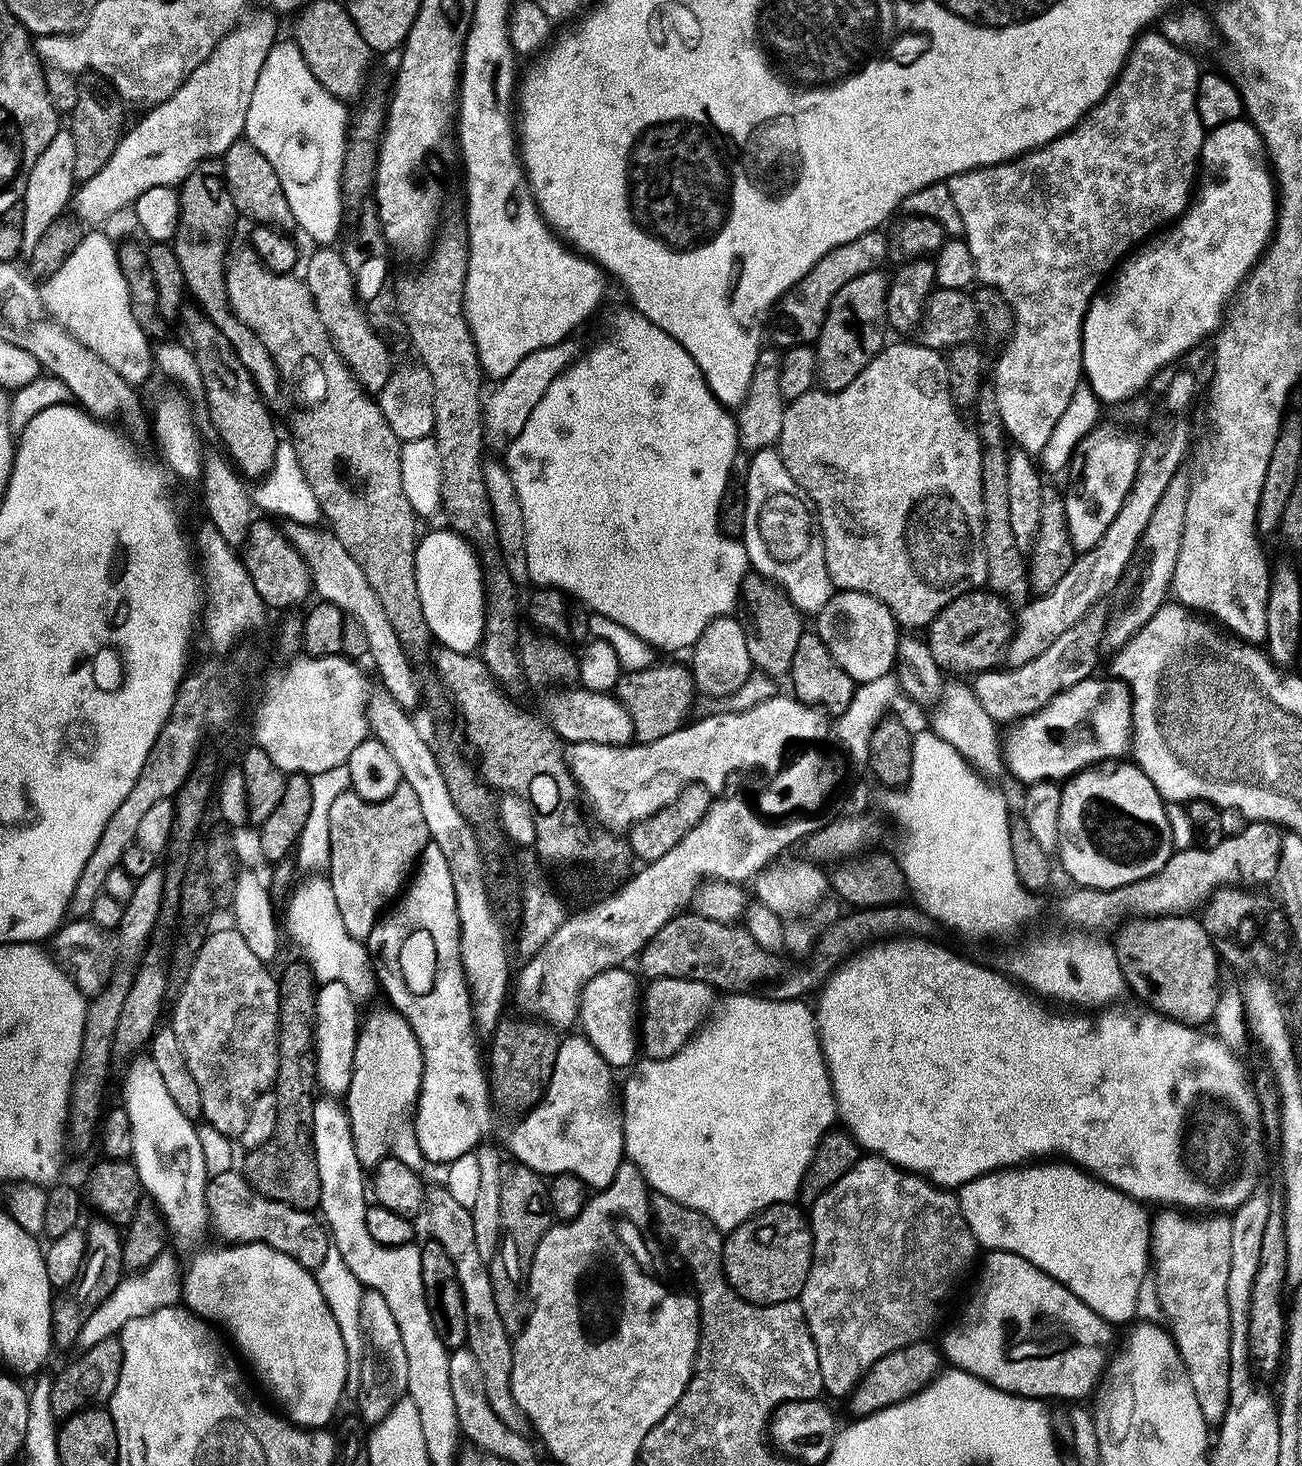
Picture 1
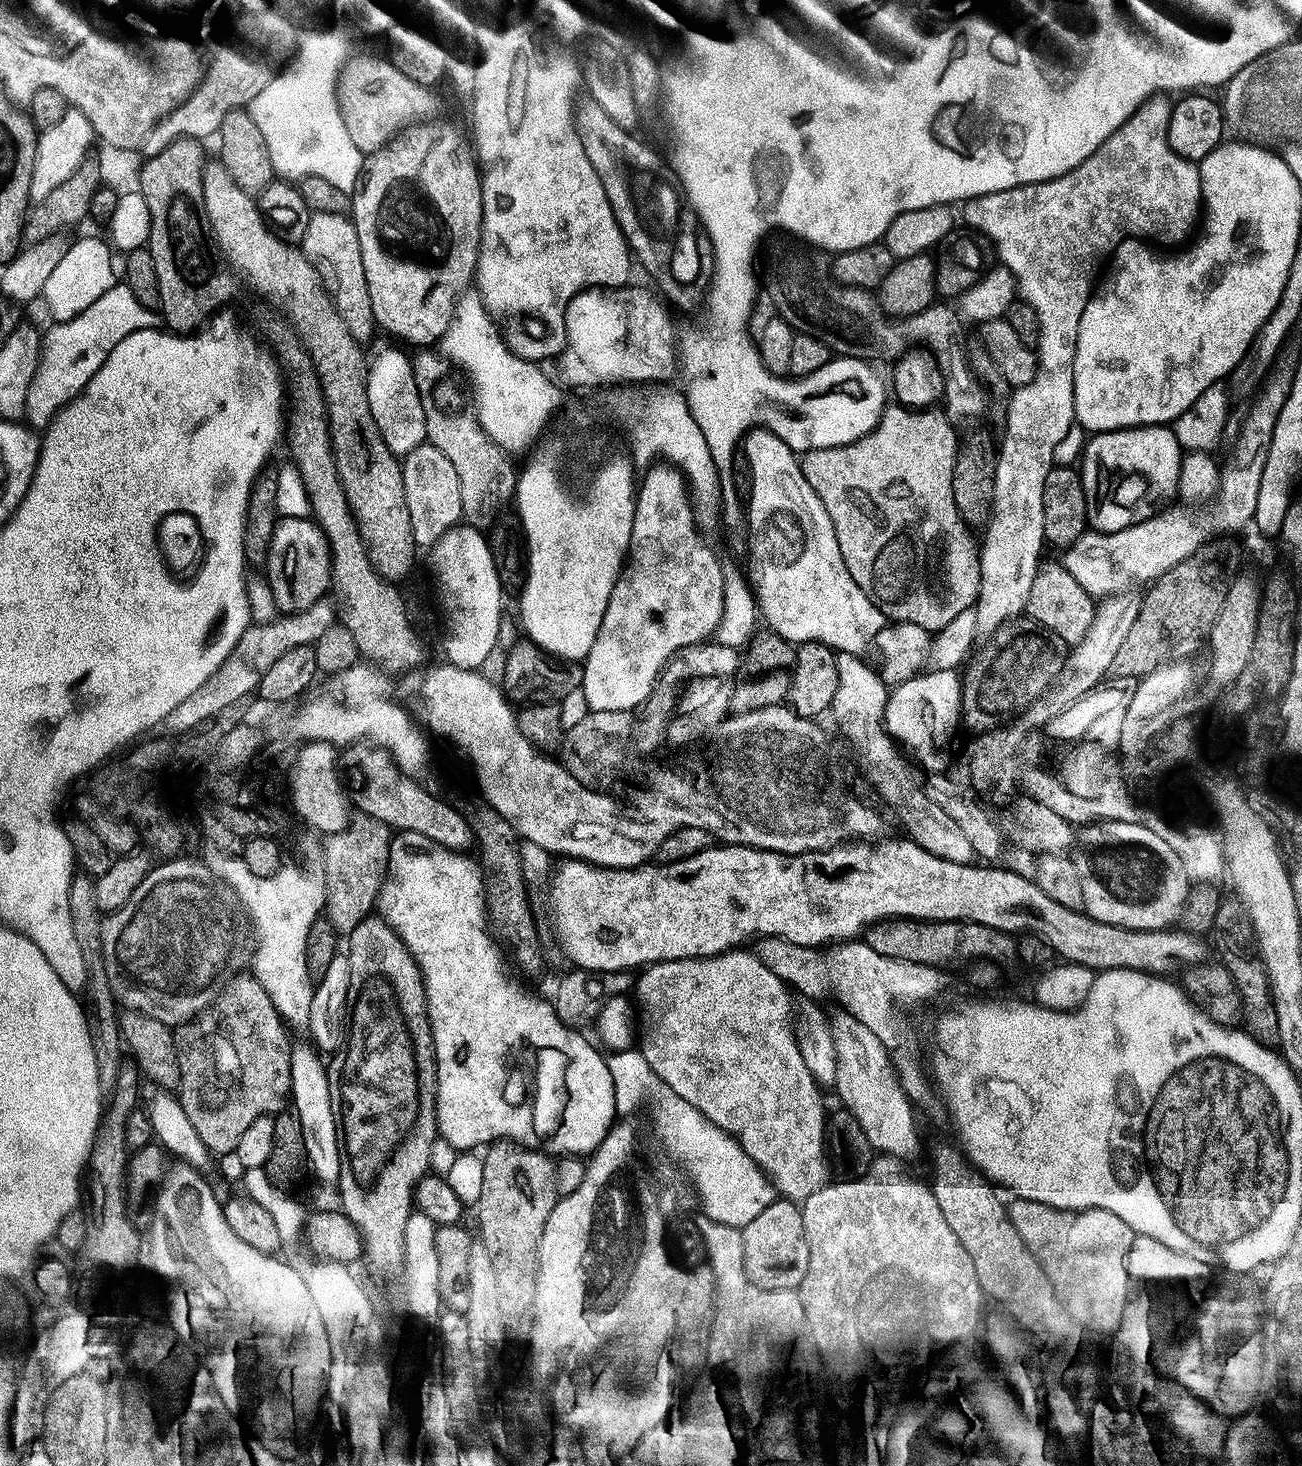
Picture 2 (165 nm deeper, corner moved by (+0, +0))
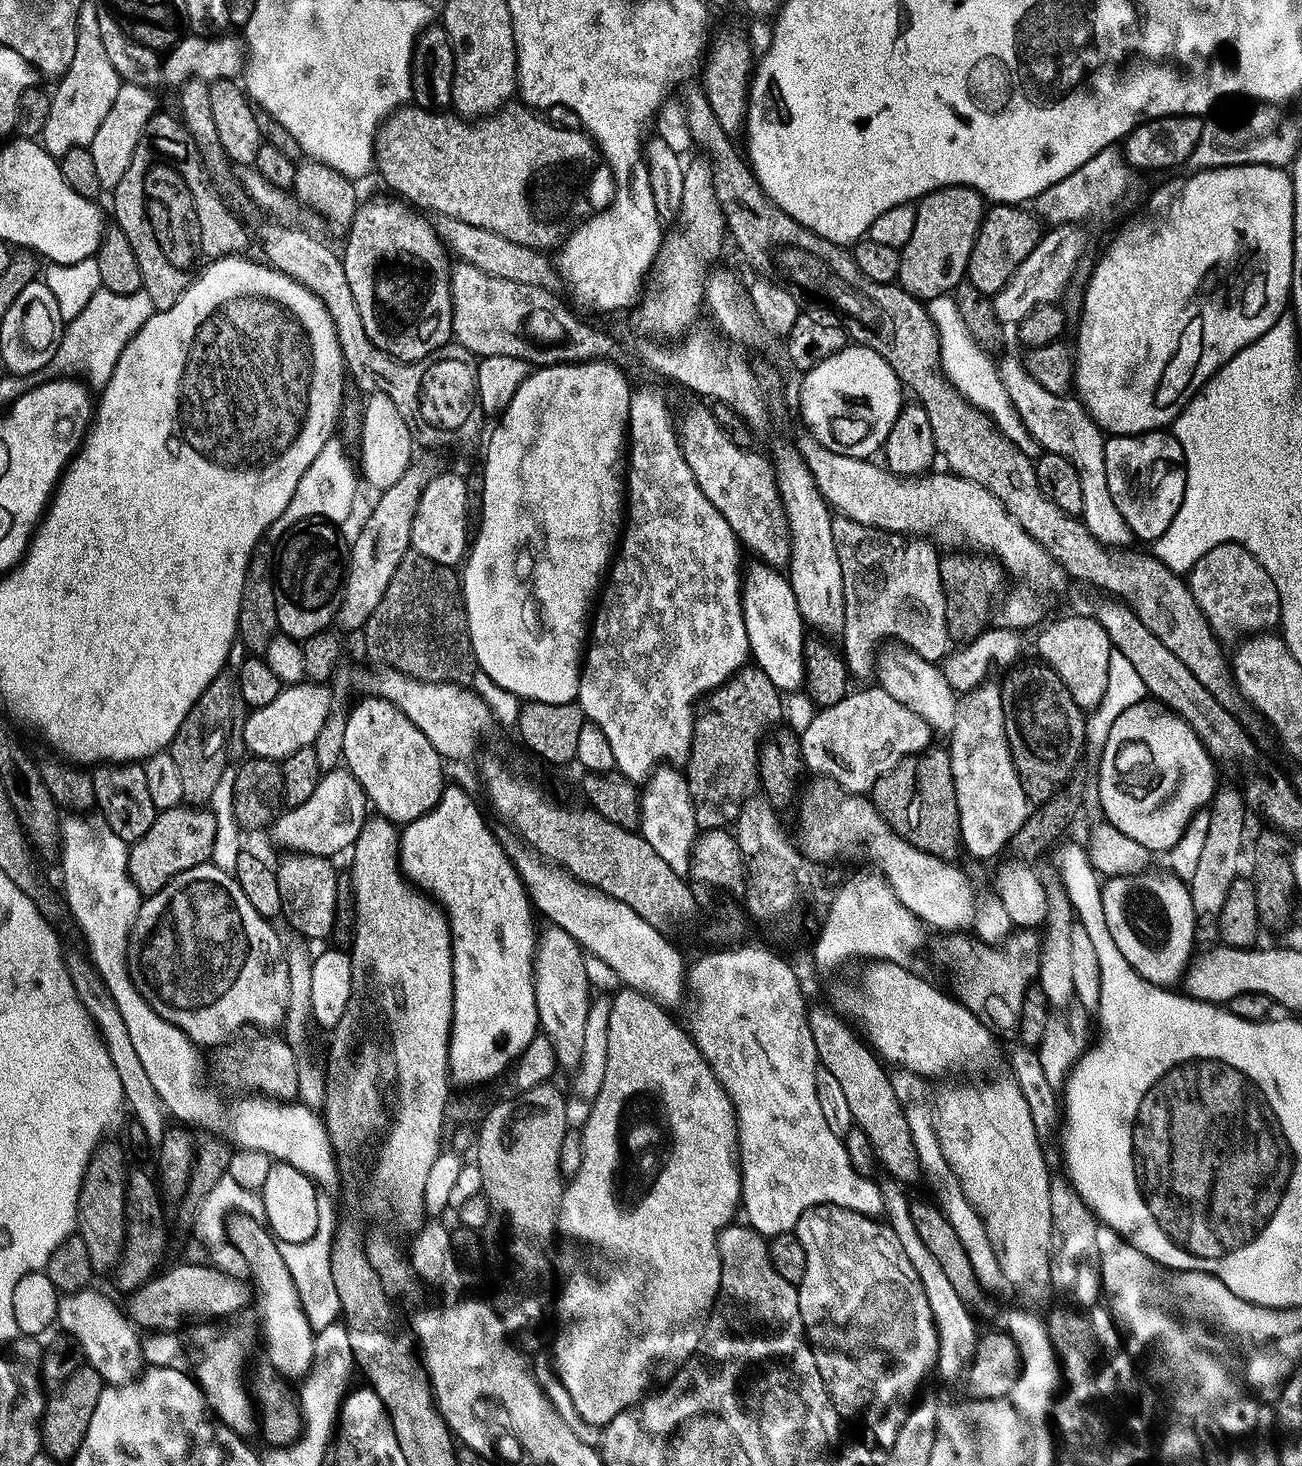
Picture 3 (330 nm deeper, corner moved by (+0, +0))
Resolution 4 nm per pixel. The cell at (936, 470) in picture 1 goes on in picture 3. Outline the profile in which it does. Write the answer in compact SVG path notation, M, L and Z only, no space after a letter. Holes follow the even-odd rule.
M841 515L833 519L832 529L838 562L842 562L846 602L842 655L849 673L860 680L871 677L874 651L878 646L876 640L883 641L885 638L895 638L900 642L929 640L933 657L947 656L950 627L942 579L939 578L941 553L927 539L905 538L899 532L862 526Z

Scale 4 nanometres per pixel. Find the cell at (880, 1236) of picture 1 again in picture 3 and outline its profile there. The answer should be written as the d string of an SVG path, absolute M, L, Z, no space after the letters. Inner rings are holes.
M819 1204L802 1214L798 1218L794 1229L798 1242L802 1242L802 1250L806 1250L806 1274L798 1285L798 1306L802 1314L804 1331L808 1338L808 1345L812 1347L814 1362L818 1366L818 1374L822 1374L822 1382L834 1402L836 1411L840 1413L845 1421L861 1420L868 1427L868 1432L881 1444L884 1450L894 1446L898 1432L902 1429L903 1420L907 1418L909 1409L912 1408L917 1399L916 1391L920 1383L936 1367L936 1355L939 1352L939 1338L936 1333L934 1318L931 1316L930 1302L927 1301L926 1292L923 1290L922 1282L919 1281L918 1273L910 1264L902 1245L898 1242L895 1232L887 1223L879 1219L863 1216L860 1212L839 1208L836 1204Z

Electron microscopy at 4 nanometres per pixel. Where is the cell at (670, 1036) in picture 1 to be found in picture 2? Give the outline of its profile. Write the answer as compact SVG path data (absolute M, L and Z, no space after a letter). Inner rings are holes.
M729 950L727 952L720 953L719 956L701 956L699 960L663 960L660 964L649 964L635 977L634 980L634 993L636 992L636 1000L634 998L634 1008L638 1013L638 1049L642 1054L642 1058L646 1058L646 1062L650 1066L650 1070L654 1070L654 1074L658 1074L658 1078L670 1090L674 1090L674 1094L678 1094L678 1098L682 1098L690 1106L694 1106L705 1118L709 1120L714 1126L724 1129L730 1136L735 1136L736 1140L740 1144L740 1149L746 1153L747 1156L756 1164L757 1168L768 1177L773 1189L781 1197L787 1198L793 1202L803 1202L811 1192L817 1192L819 1188L824 1187L826 1181L830 1176L830 1169L826 1159L826 1153L824 1151L824 1118L826 1115L826 1108L823 1108L820 1102L819 1091L816 1082L812 1079L811 1074L806 1068L802 1060L802 1055L798 1052L798 1046L795 1044L794 1034L792 1033L792 1017L794 1015L794 1006L792 1008L792 1000L790 995L790 989L783 980L774 975L770 970L766 970L766 966L762 966L762 962L751 951L740 952L744 950Z

